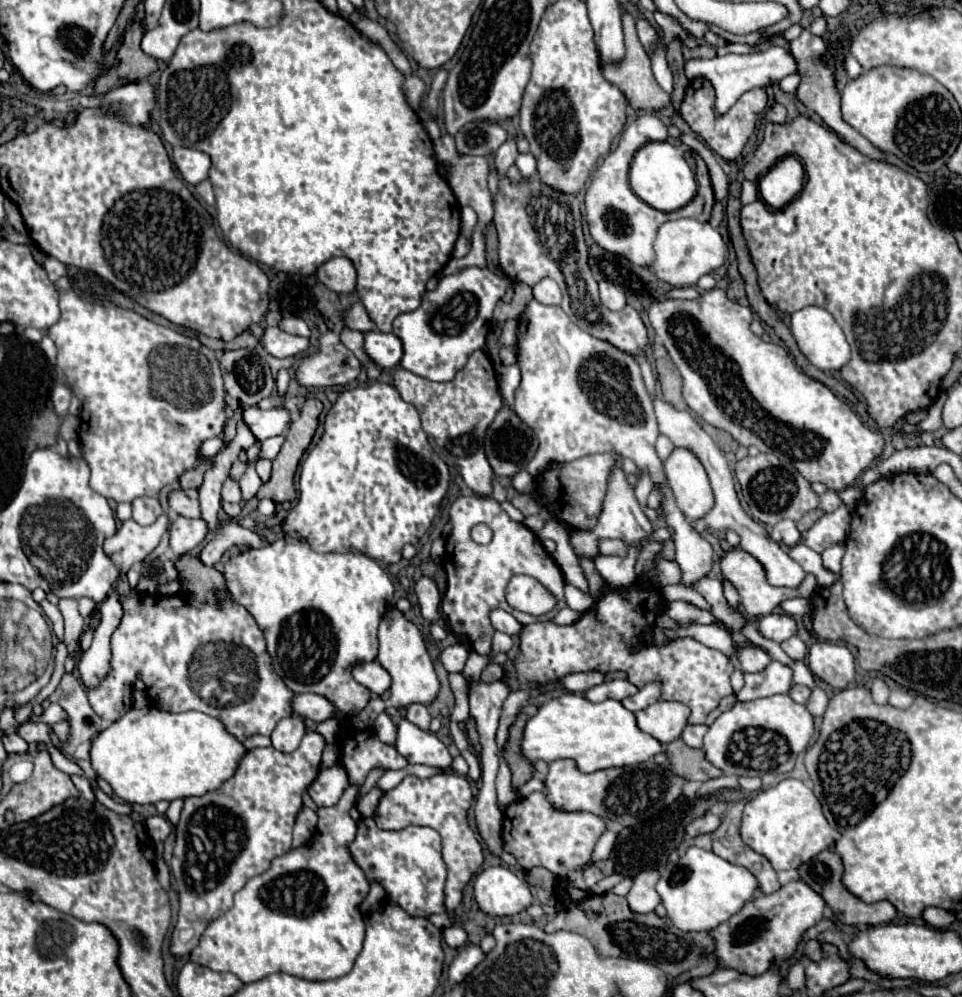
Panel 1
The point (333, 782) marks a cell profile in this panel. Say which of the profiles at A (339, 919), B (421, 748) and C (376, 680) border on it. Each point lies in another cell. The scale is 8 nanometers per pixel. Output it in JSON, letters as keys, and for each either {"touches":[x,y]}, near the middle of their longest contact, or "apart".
{"A":{"touches":[338,801]},"B":"apart","C":"apart"}

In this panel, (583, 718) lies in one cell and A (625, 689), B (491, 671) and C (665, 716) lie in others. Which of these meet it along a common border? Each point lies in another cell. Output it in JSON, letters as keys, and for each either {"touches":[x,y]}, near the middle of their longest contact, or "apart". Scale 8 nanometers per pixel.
{"A":{"touches":[600,701]},"B":"apart","C":{"touches":[647,733]}}

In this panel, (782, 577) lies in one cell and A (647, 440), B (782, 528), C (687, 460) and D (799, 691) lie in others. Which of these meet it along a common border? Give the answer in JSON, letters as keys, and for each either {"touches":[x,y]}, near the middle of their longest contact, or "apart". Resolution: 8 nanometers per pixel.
{"A":{"touches":[656,418]},"B":{"touches":[775,540]},"C":{"touches":[705,473]},"D":"apart"}

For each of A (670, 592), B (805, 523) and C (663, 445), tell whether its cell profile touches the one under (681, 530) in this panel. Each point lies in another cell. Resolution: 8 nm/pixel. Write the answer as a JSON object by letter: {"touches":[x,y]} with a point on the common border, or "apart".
{"A":{"touches":[687,586]},"B":"apart","C":"apart"}

